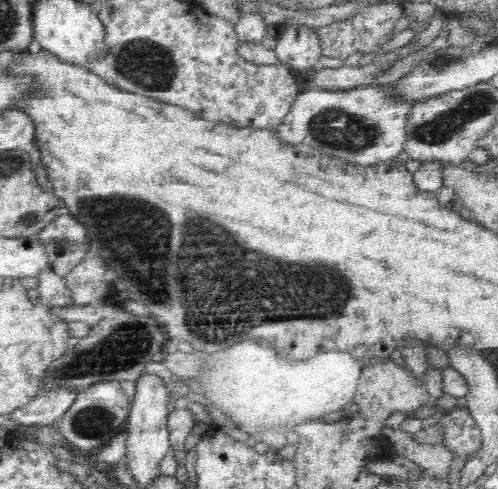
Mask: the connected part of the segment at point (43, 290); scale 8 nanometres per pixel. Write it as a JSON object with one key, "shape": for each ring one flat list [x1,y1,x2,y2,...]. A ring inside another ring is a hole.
{"shape":[[51,269,42,272,37,278,38,286,35,286,34,296,38,301,44,301,51,308,66,308,66,306,77,305,64,277,56,274]]}

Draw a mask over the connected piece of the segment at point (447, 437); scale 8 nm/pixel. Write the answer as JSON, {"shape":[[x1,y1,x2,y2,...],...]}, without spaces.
{"shape":[[467,406,463,408,450,407,450,413,442,416,439,423,442,426,442,432,444,432,440,445,451,452,451,459,453,460,451,471,453,472,456,460,467,460,468,462,472,456,476,456,476,452,482,449,481,429,476,425,475,419,471,416]]}

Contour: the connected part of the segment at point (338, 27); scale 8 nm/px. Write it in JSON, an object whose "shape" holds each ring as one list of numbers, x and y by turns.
{"shape":[[384,2,384,4,374,4,364,8,354,18,334,22,322,28,316,27,316,33,320,35,323,56,344,61,356,52,364,56,380,54,380,51,389,47,390,40,394,36,394,26,399,18,401,18,400,2]]}

